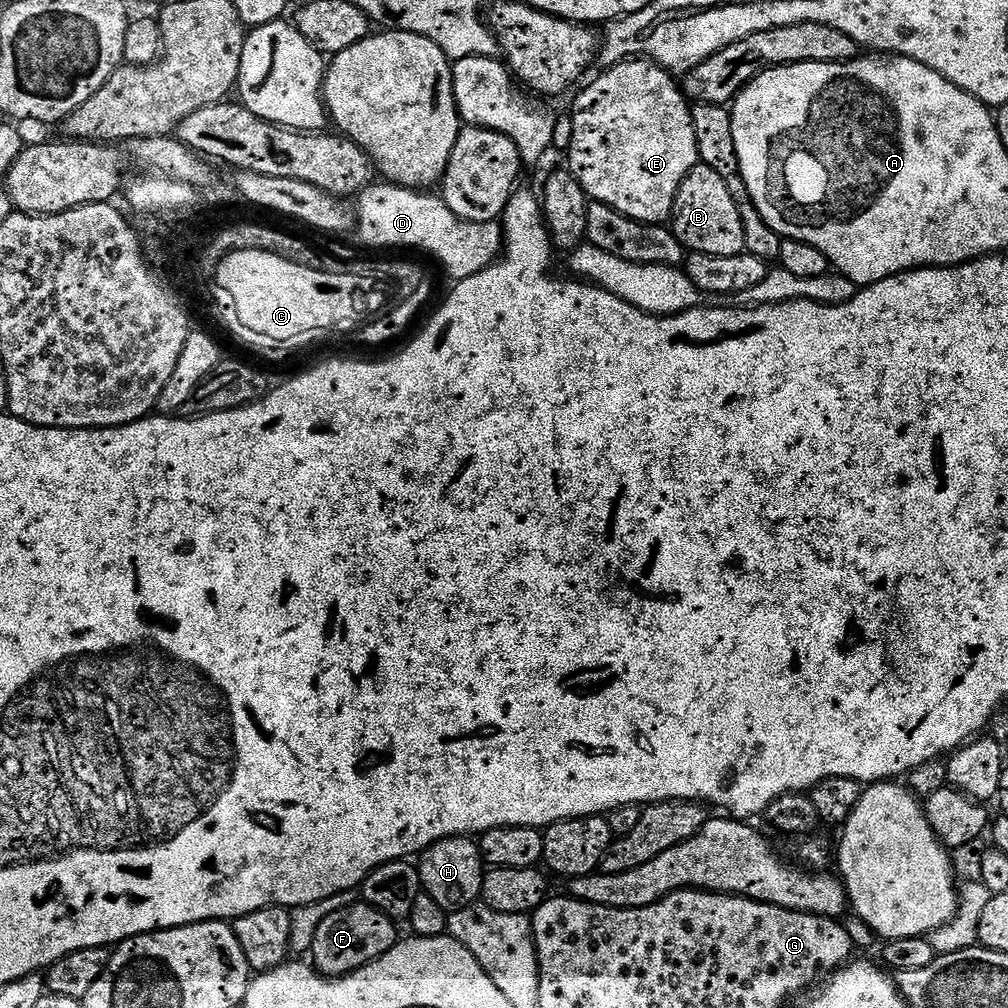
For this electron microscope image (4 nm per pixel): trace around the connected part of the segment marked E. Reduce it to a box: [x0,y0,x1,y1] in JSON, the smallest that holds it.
[567,58,694,224]

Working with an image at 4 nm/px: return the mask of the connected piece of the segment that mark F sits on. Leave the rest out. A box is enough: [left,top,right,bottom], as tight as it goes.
[310,902,390,978]

